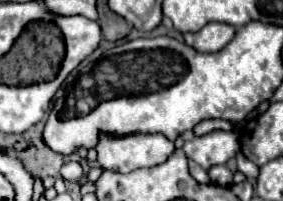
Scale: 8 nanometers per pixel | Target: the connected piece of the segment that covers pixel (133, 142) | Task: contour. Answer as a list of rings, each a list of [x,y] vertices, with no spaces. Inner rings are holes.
[[[101,132],[97,142],[99,164],[113,172],[131,172],[137,168],[157,166],[165,162],[173,150],[173,142],[163,134],[113,136]]]

